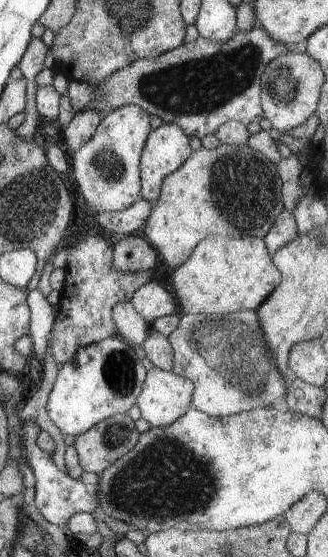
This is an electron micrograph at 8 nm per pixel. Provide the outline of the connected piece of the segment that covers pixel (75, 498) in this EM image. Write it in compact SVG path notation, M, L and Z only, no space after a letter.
M35 419L26 420L21 430L22 455L24 461L35 473L35 503L38 513L48 521L58 527L67 527L68 520L78 512L90 512L97 514L98 500L95 496L97 489L80 483L80 480L70 477L65 471L62 471L53 460L51 454L44 453L38 447L38 436L41 427L36 423Z

